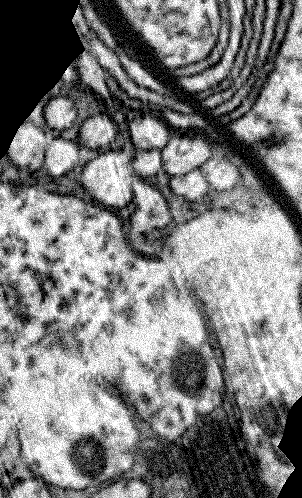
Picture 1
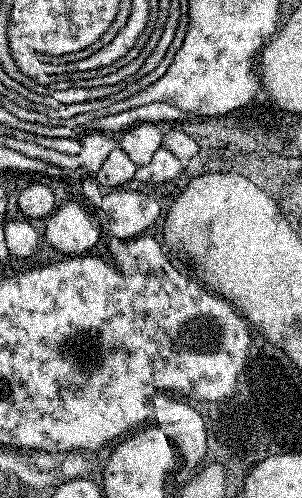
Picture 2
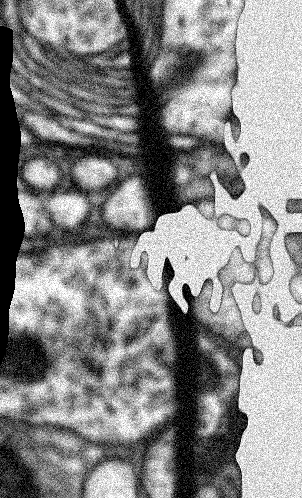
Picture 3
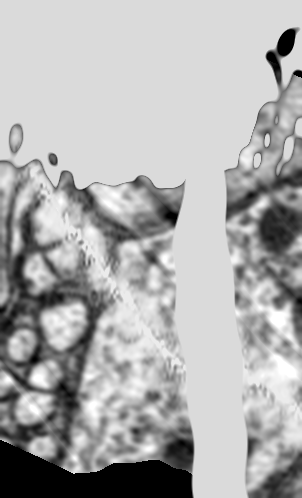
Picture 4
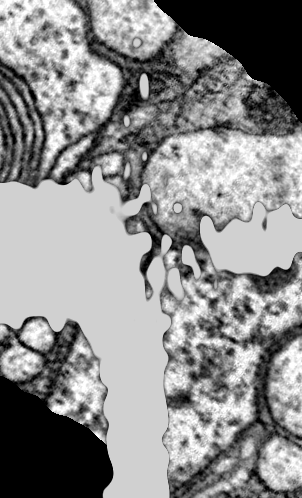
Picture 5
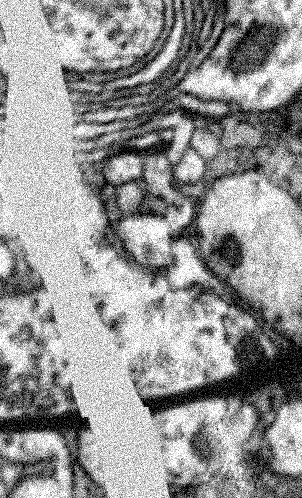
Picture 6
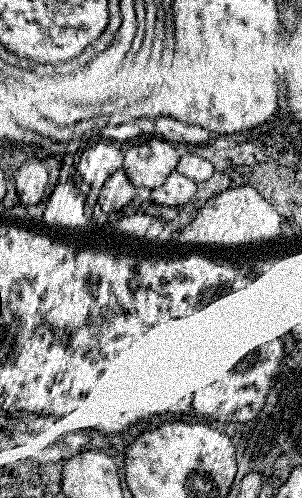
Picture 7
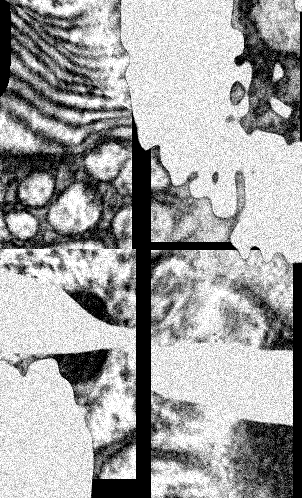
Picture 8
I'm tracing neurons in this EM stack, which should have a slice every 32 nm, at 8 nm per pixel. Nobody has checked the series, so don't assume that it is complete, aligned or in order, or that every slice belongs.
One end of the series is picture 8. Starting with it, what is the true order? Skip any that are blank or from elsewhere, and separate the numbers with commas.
8, 2, 4, 5, 7, 1, 3, 6

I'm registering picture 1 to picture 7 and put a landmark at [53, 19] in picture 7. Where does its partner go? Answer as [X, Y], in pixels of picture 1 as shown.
[157, 33]

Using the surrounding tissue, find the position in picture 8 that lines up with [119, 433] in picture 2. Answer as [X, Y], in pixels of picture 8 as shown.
[113, 445]

